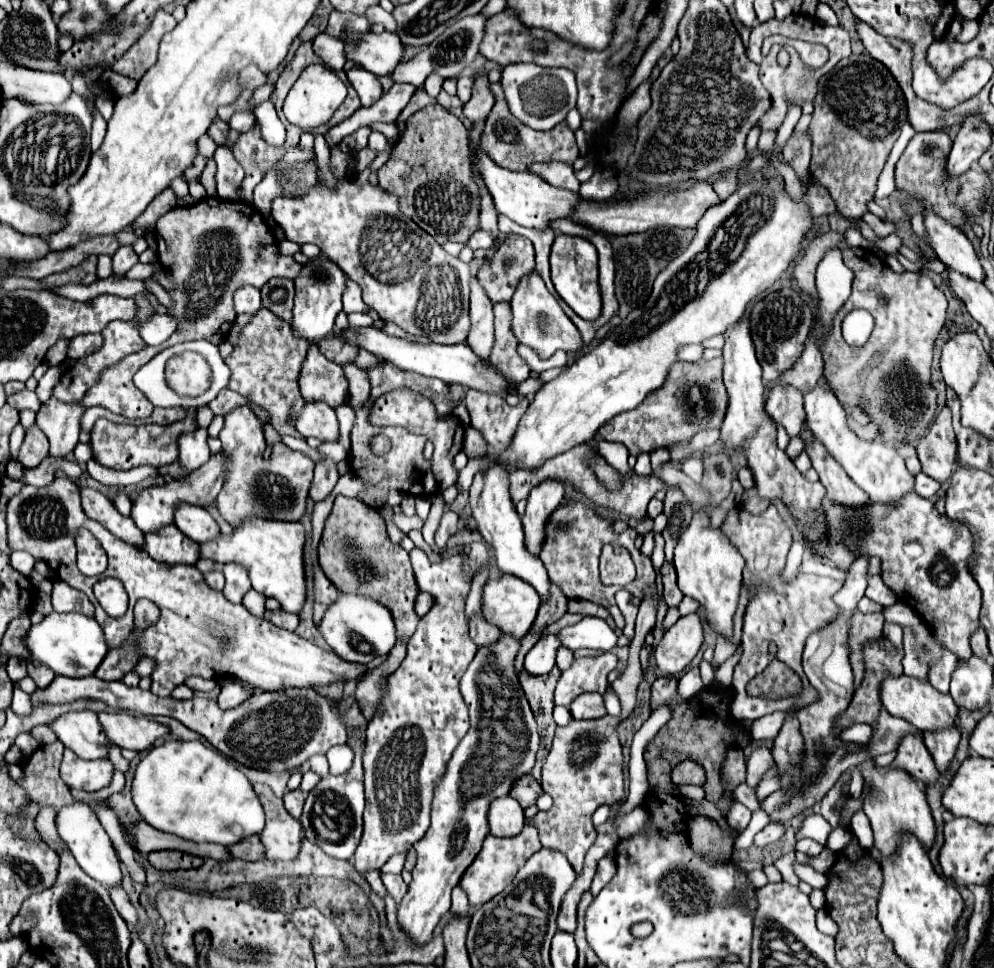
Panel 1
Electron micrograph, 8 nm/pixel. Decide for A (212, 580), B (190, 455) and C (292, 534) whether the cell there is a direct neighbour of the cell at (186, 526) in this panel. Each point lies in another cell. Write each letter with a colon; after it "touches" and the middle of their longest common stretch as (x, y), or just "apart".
A: apart
B: apart
C: touches (210, 540)

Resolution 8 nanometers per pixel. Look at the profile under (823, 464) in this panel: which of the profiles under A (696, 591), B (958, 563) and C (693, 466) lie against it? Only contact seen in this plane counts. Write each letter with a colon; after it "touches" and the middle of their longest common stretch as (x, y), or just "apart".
A: apart
B: touches (846, 506)
C: apart

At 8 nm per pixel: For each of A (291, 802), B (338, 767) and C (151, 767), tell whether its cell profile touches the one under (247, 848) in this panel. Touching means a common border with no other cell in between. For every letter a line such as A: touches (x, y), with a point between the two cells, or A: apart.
A: apart
B: apart
C: touches (242, 839)

